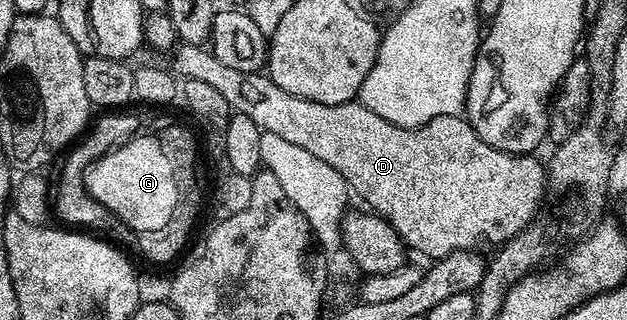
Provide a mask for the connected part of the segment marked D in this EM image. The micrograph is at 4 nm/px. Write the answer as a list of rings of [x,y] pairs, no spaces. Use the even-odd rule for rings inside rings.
[[[176,44],[170,57],[171,69],[175,73],[180,73],[180,78],[188,81],[201,79],[201,83],[210,83],[229,102],[229,107],[232,111],[241,115],[249,115],[249,119],[253,119],[253,123],[257,123],[257,127],[262,129],[264,133],[278,135],[280,139],[285,139],[288,143],[293,143],[296,147],[309,151],[309,155],[314,155],[316,159],[321,159],[321,163],[329,163],[329,167],[333,167],[333,171],[337,171],[345,179],[348,190],[354,196],[356,193],[367,204],[364,206],[370,212],[382,217],[383,220],[395,228],[397,235],[403,240],[404,246],[408,250],[416,249],[417,252],[431,257],[430,259],[448,257],[459,249],[475,251],[480,248],[478,245],[487,245],[490,241],[493,243],[492,246],[498,247],[502,245],[503,242],[508,241],[511,237],[516,237],[532,221],[536,220],[538,213],[535,212],[538,211],[539,204],[543,201],[543,196],[549,193],[547,170],[544,162],[538,161],[538,156],[506,153],[497,147],[489,147],[489,143],[485,143],[485,139],[481,139],[481,135],[477,135],[477,131],[471,126],[471,122],[462,116],[438,117],[429,123],[417,126],[415,129],[406,129],[400,125],[389,123],[389,119],[381,119],[381,115],[373,115],[373,111],[369,111],[369,107],[365,107],[358,100],[337,103],[336,105],[326,105],[325,103],[313,103],[309,99],[301,99],[297,95],[289,95],[289,91],[285,91],[285,87],[277,87],[277,83],[273,83],[273,79],[266,72],[250,73],[249,71],[237,71],[237,67],[229,67],[227,64],[221,63],[221,59],[217,59],[217,55],[212,53],[210,48],[202,45]]]

